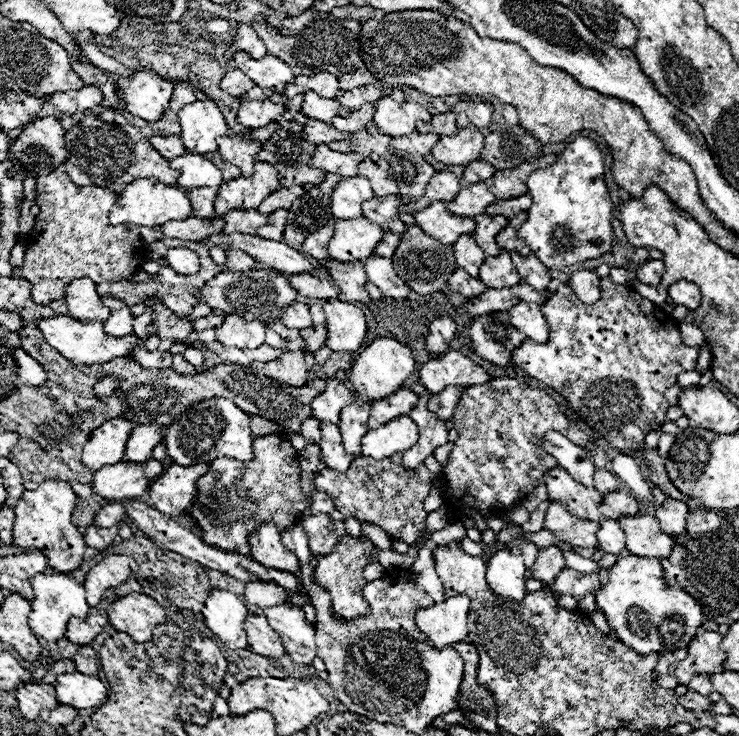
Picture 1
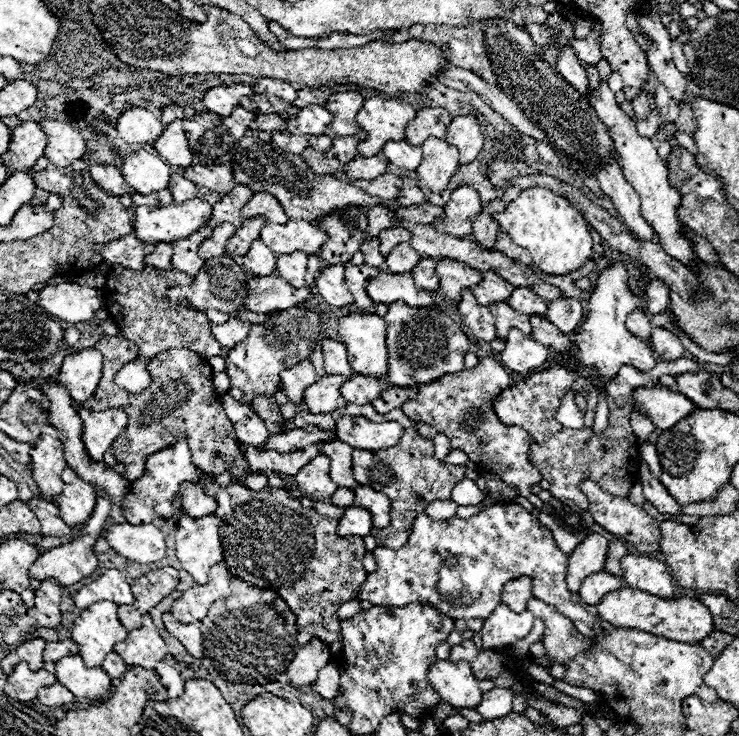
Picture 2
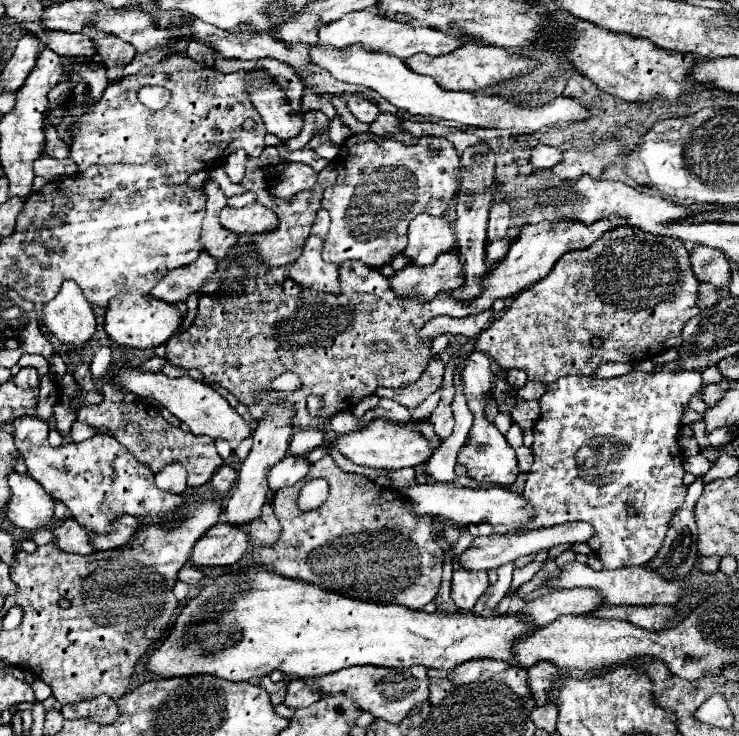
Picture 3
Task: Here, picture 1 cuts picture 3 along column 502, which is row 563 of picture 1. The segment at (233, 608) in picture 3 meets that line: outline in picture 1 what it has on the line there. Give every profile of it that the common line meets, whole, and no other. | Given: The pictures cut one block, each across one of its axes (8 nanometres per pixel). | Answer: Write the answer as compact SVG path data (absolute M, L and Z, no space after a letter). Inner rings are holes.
M618 558L608 570L608 582L596 592L596 606L606 616L612 632L620 642L640 654L676 652L686 648L704 624L698 602L684 590L668 586L664 568L656 558Z

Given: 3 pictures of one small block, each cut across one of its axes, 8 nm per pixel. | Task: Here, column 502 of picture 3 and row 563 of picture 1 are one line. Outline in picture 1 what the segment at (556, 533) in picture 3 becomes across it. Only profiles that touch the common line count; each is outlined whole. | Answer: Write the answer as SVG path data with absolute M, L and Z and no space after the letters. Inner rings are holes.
M548 546L548 548L542 548L538 552L538 558L536 558L534 566L530 568L530 572L532 572L534 580L550 584L564 568L566 566L564 566L562 550L556 548L556 546Z

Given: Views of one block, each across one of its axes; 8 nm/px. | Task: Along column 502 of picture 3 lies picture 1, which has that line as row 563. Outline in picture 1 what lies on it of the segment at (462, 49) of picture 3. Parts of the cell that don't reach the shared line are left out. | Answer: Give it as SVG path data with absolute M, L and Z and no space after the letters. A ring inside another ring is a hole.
M46 480L36 490L26 490L22 498L16 502L16 522L14 522L14 546L20 548L38 548L46 554L50 568L56 572L74 572L86 554L84 536L80 530L70 522L70 516L76 508L76 494L66 482Z

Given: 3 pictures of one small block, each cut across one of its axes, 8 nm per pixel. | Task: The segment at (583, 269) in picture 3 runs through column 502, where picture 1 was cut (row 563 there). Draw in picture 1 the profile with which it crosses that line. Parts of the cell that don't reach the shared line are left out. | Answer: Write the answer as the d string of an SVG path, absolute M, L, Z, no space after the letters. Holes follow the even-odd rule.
M346 532L346 536L334 546L332 554L314 556L316 566L314 566L314 572L312 572L312 580L330 594L332 610L342 618L364 616L370 610L368 604L362 598L362 588L366 586L366 580L362 578L362 570L368 564L372 550L374 550L374 544L366 536L354 538L350 532Z

